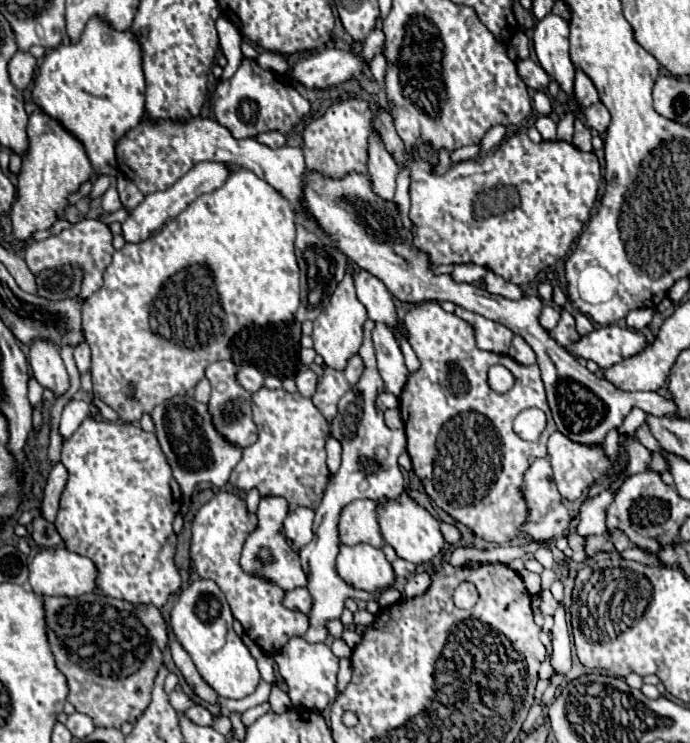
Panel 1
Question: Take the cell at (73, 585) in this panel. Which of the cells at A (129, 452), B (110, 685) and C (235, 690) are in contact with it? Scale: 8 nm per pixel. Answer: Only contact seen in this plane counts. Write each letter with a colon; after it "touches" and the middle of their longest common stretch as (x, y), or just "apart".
A: touches (85, 556)
B: touches (68, 596)
C: apart

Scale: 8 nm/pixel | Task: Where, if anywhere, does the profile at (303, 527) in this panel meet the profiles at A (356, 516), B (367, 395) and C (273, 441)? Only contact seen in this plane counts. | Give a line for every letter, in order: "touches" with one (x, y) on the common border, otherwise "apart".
A: apart
B: touches (312, 533)
C: touches (302, 505)

